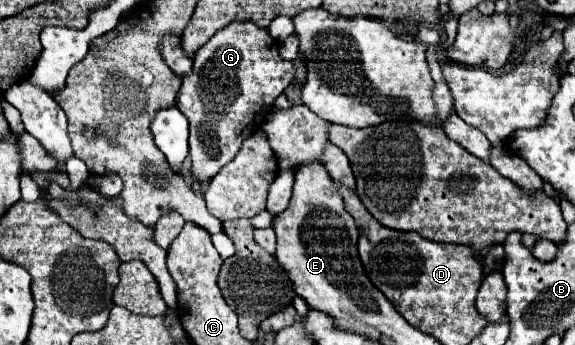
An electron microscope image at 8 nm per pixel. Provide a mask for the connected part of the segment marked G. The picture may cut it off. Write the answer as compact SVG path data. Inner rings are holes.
M243 21L231 23L223 27L217 35L213 35L195 55L193 55L193 71L183 77L183 85L179 89L177 107L189 121L189 147L191 147L191 177L197 183L209 181L217 175L217 171L229 163L237 151L241 149L243 137L247 139L261 127L261 119L273 109L275 99L285 91L285 87L295 77L295 67L291 61L285 61L279 55L279 41L269 35L267 29Z

